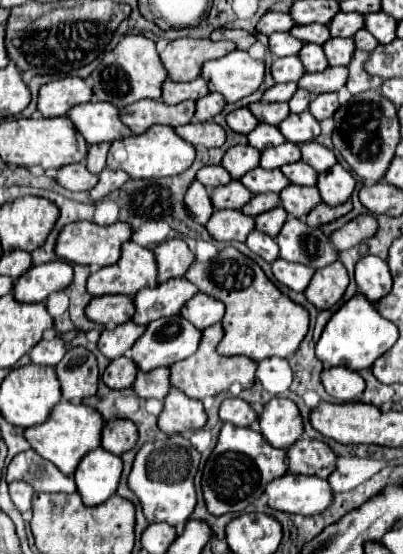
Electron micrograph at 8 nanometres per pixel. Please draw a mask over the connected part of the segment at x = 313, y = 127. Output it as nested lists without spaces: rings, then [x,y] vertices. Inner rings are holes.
[[[308,110],[300,114],[290,114],[278,128],[284,138],[294,144],[304,144],[320,136],[320,124]]]

